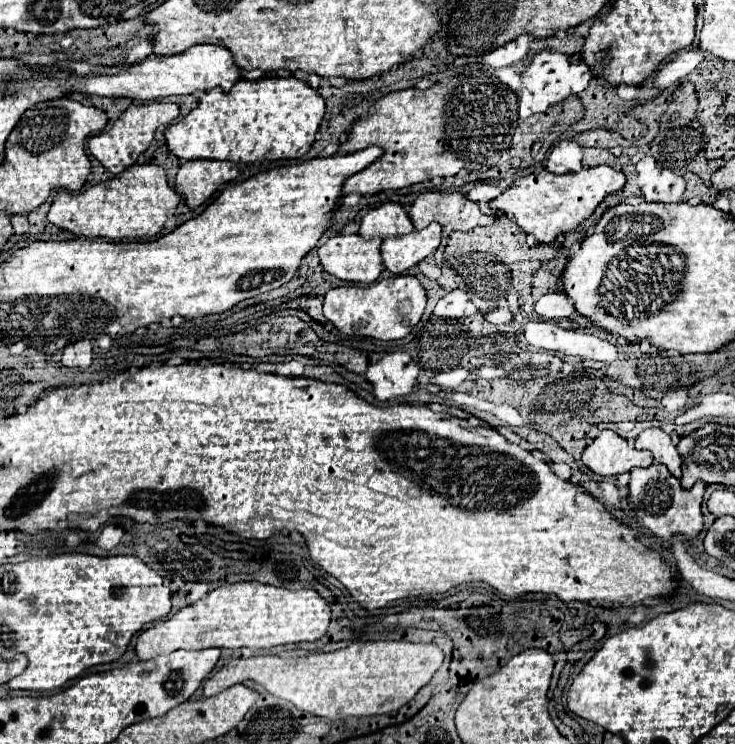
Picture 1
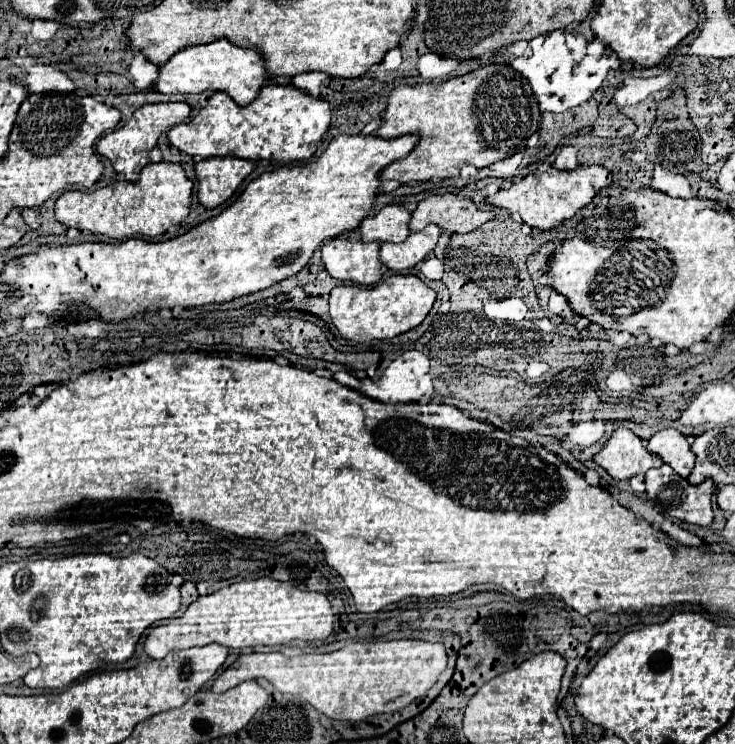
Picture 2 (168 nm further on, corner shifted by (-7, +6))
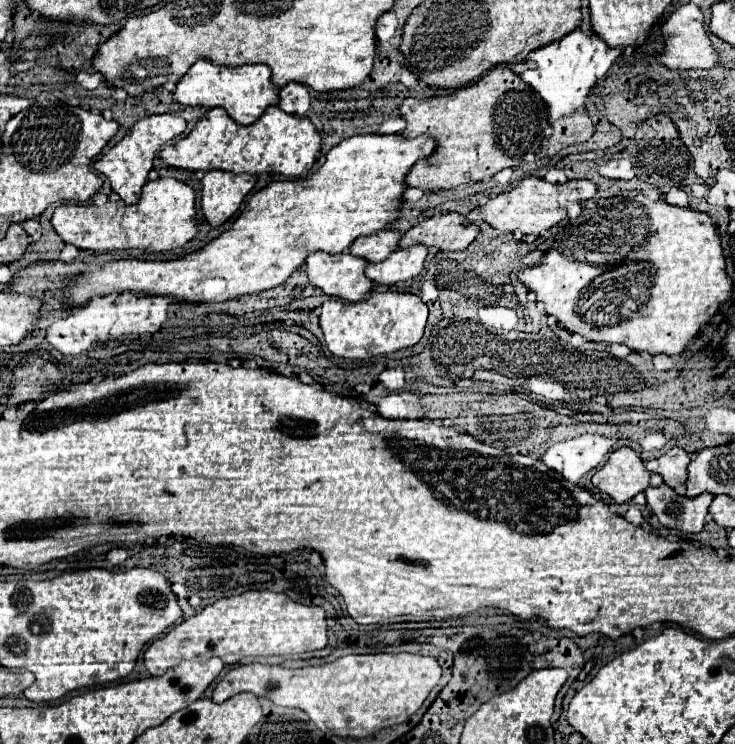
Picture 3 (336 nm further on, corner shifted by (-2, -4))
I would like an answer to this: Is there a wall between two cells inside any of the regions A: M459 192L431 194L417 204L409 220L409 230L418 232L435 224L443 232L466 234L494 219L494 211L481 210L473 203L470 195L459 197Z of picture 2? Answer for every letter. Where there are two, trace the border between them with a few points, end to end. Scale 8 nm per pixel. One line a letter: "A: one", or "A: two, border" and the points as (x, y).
A: one

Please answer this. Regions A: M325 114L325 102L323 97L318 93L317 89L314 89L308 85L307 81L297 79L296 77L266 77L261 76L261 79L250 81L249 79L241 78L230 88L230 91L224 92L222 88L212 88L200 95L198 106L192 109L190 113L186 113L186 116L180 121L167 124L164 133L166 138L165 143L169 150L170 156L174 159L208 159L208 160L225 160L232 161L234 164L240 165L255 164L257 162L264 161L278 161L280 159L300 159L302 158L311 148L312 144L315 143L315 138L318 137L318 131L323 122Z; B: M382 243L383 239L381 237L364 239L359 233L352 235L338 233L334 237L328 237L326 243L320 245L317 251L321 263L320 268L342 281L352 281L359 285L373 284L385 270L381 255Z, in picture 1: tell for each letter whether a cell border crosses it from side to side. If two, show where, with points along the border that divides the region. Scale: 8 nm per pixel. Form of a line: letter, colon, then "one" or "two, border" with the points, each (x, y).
A: one
B: one

